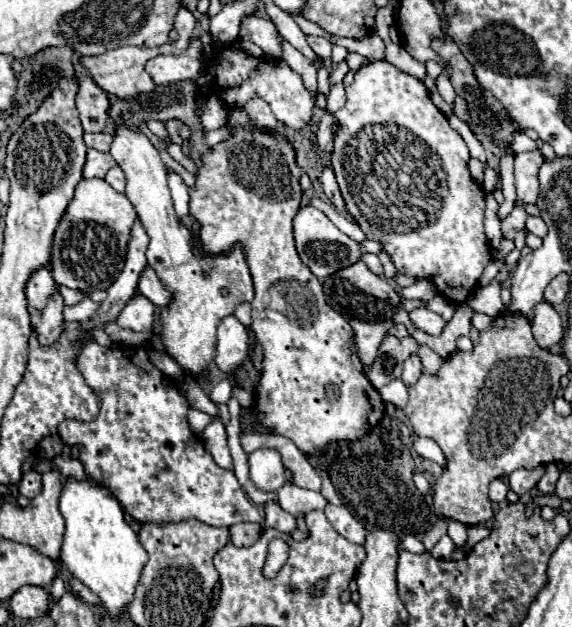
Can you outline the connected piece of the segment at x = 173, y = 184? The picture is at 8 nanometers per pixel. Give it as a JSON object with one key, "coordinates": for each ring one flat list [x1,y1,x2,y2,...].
{"coordinates":[[170,169,168,171,168,183,170,183,170,191,172,191,172,199,174,199,174,209,176,209,176,215,178,219,182,221,182,217,186,217,190,211,188,211,188,201,190,201,190,195,188,195,188,187,186,183,182,181,182,177]]}

